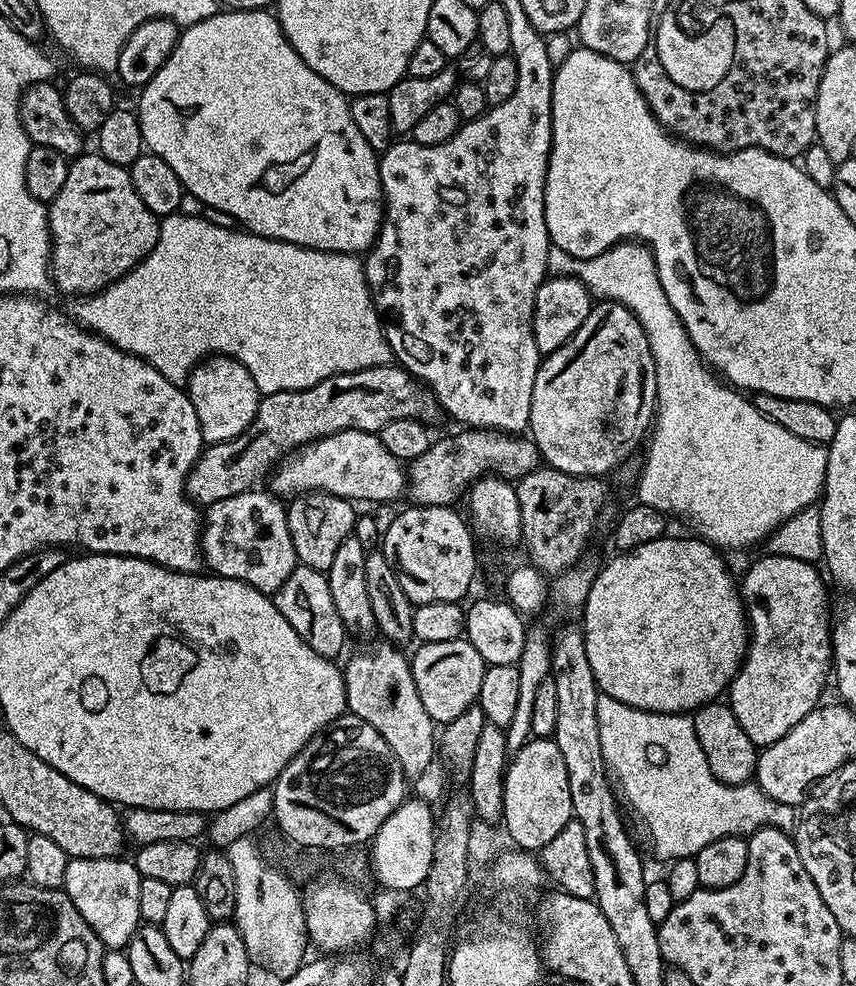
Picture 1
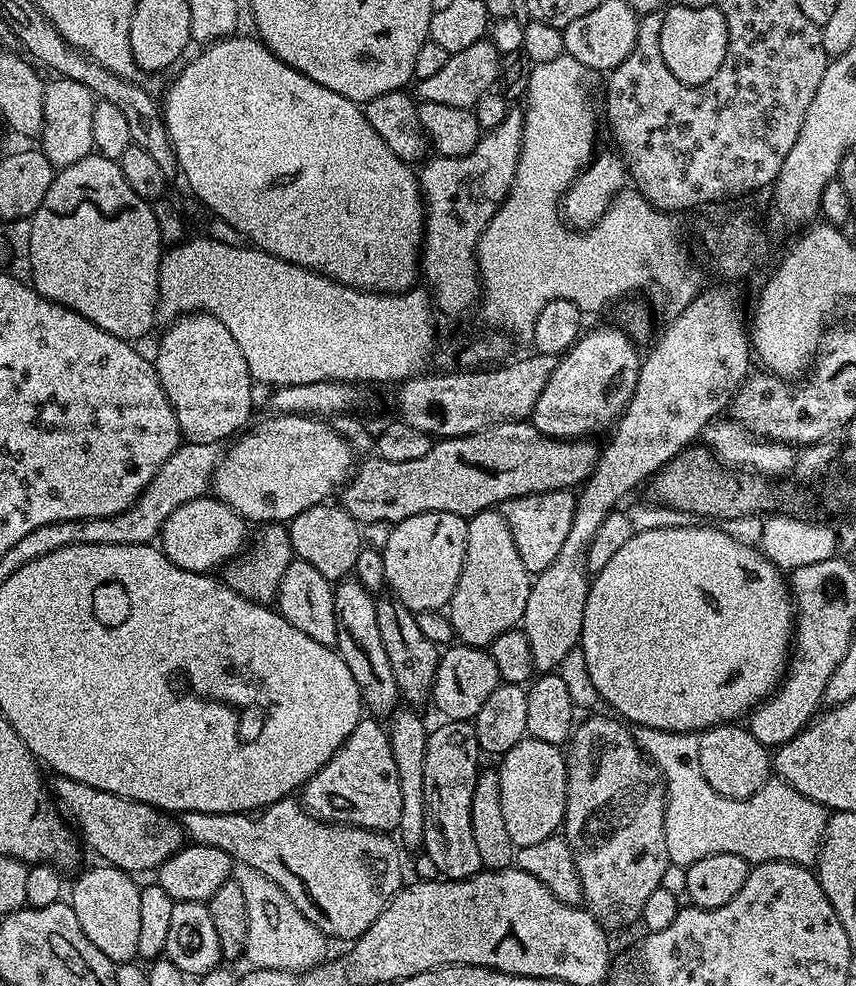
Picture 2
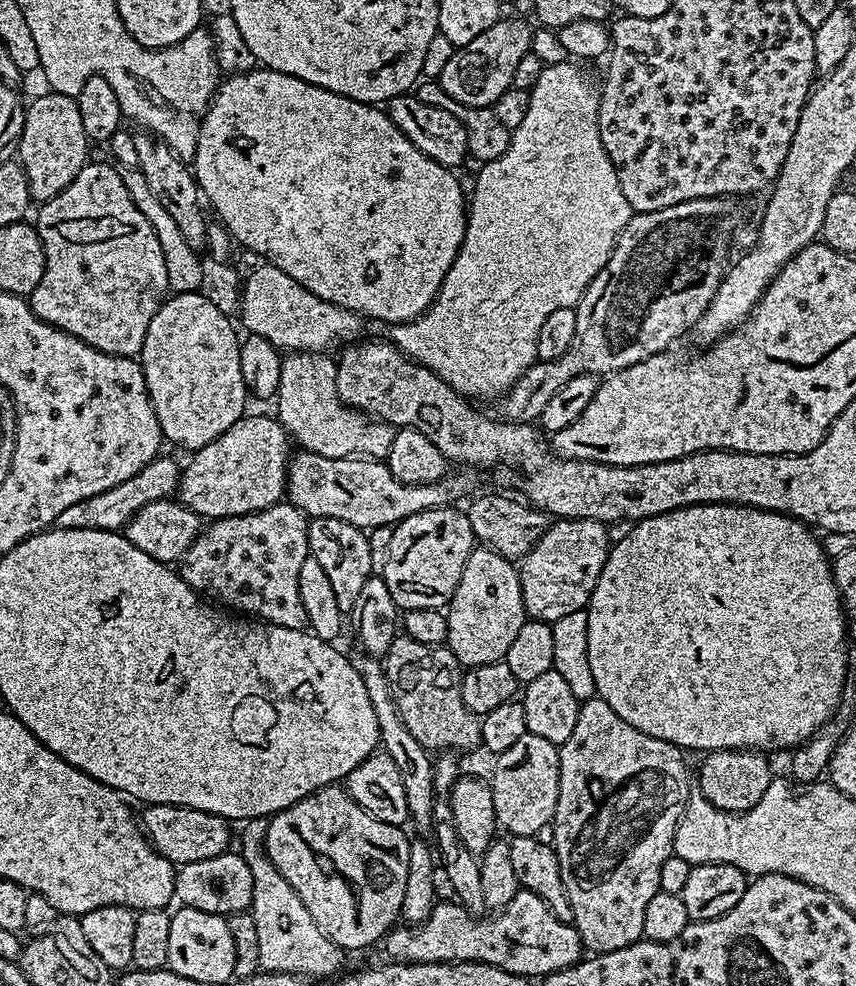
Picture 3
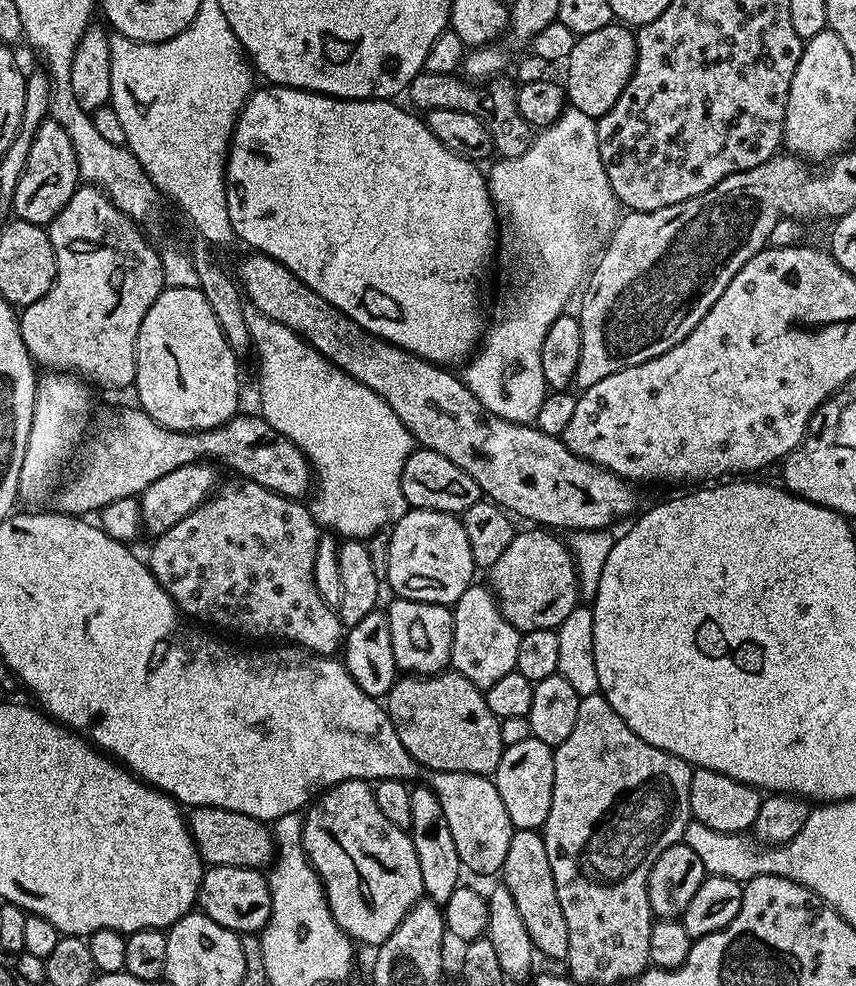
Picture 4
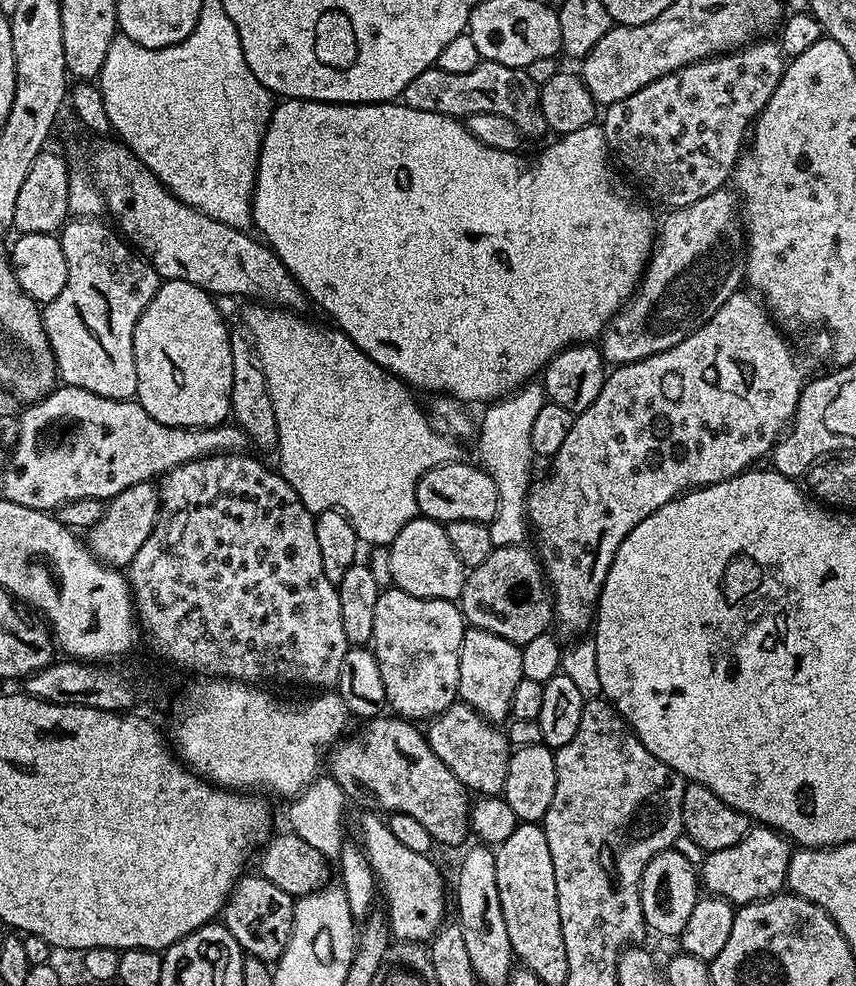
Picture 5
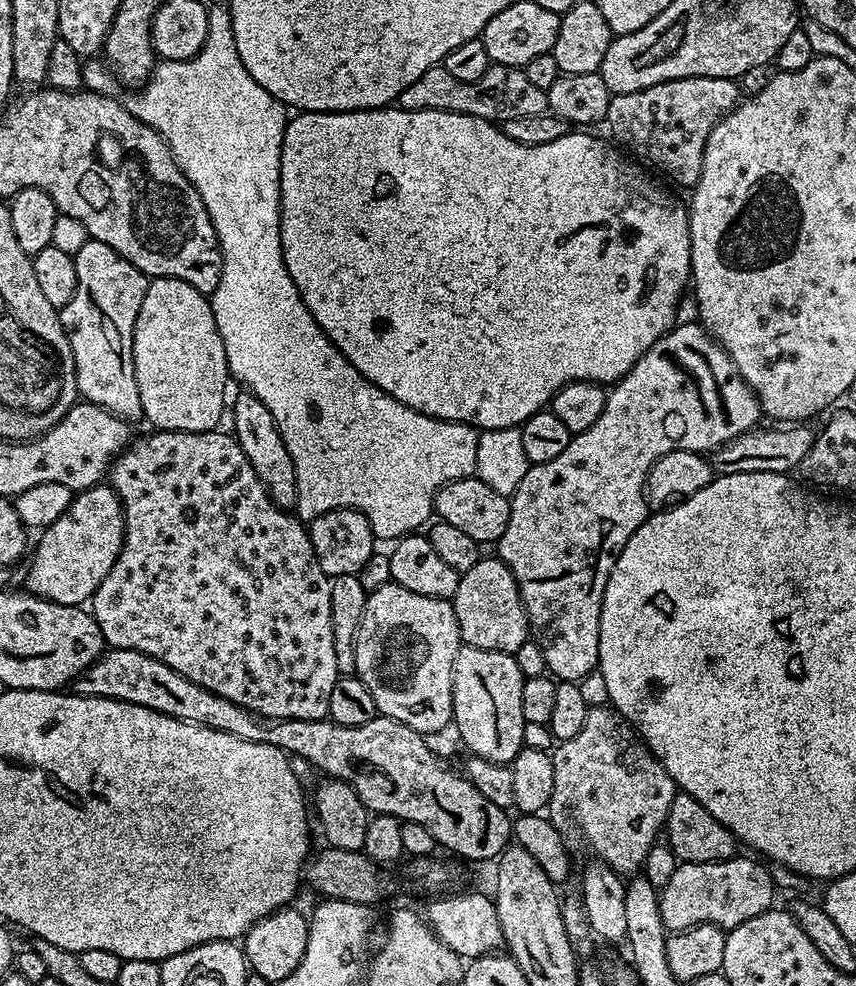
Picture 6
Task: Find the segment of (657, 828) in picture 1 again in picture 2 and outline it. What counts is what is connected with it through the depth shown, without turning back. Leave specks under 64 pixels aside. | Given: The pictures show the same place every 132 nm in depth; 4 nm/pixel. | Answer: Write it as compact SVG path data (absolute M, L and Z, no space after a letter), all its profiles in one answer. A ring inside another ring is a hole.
M637 727L634 735L636 745L662 777L666 850L671 863L687 866L710 854L738 854L752 866L767 864L769 860L789 860L791 864L808 866L817 859L829 817L823 804L806 798L797 788L792 788L779 778L769 779L768 783L762 786L762 790L758 790L758 794L750 798L731 800L715 792L710 782L702 778L702 766L698 766L700 737L697 733Z

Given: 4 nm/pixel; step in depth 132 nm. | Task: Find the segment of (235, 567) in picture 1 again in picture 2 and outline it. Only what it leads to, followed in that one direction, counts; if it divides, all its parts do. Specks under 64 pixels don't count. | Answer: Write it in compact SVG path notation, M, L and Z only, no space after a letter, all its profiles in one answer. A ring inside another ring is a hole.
M205 494L194 498L194 502L186 502L186 506L178 506L178 510L166 518L158 537L158 547L174 566L208 574L244 551L244 527L244 517L236 513L231 504L217 500L215 495Z

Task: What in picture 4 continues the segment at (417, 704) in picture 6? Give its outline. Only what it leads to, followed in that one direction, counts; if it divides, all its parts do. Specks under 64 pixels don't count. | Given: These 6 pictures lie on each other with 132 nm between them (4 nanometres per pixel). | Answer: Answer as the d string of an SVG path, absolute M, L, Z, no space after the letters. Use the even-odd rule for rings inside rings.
M396 598L387 605L386 611L390 622L390 646L394 646L394 662L401 673L434 676L449 667L452 659L452 608L449 605Z

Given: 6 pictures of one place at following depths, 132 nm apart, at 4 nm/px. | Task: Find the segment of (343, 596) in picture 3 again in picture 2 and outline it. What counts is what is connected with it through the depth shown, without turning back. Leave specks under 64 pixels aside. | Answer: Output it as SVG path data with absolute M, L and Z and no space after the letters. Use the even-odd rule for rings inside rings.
M336 502L315 504L310 506L310 510L302 510L302 514L290 521L287 529L293 553L299 559L310 562L322 578L339 582L355 569L355 559L362 547L362 528L344 507L332 503Z

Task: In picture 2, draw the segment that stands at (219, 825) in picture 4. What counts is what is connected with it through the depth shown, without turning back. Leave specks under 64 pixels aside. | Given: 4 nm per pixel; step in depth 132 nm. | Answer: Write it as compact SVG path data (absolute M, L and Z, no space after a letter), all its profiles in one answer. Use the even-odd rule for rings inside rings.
M56 778L53 781L50 784L51 795L70 820L72 815L71 823L83 847L85 844L94 855L101 856L105 865L121 868L129 874L148 871L151 873L186 843L179 819L146 802L127 800L106 790L98 790L94 786L79 784L77 780Z

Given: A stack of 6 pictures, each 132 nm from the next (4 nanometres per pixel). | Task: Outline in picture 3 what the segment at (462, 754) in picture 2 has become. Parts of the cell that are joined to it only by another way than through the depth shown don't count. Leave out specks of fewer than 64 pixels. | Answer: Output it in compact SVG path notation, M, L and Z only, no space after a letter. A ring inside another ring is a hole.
M448 752L439 755L435 759L434 784L437 800L432 812L434 823L432 835L434 834L436 840L434 846L442 867L442 872L444 868L443 875L445 879L450 881L455 899L462 904L463 908L467 910L470 915L474 918L480 918L487 913L488 909L485 906L485 899L482 893L482 876L479 859L472 855L466 846L462 844L462 840L460 840L460 836L458 836L455 824L453 823L450 801L445 798L449 795L451 788L460 776L457 760L459 759L455 755Z

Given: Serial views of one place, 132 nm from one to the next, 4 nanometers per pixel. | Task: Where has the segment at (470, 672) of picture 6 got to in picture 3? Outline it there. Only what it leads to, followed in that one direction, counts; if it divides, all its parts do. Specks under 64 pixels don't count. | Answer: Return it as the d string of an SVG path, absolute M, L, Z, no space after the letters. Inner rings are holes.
M473 547L470 558L466 558L462 578L458 578L458 586L446 605L446 615L446 646L461 666L470 669L503 660L526 619L517 565L494 550Z

